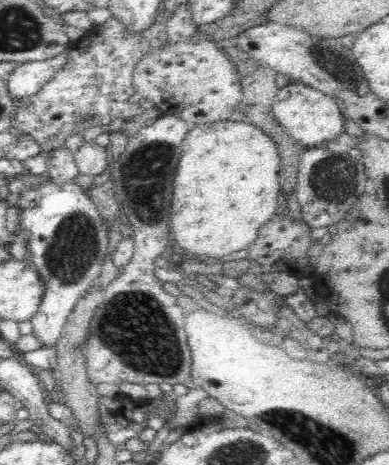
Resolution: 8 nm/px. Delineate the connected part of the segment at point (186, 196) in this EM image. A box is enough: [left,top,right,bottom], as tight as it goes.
[169,119,280,260]

